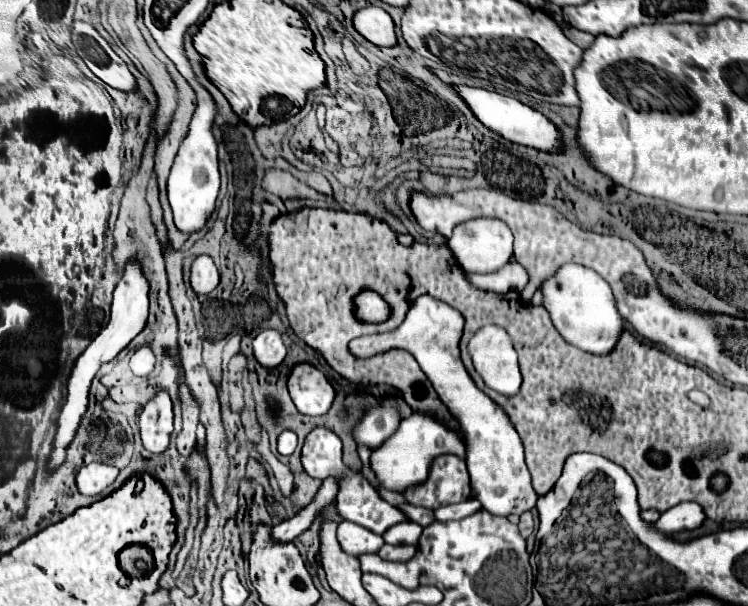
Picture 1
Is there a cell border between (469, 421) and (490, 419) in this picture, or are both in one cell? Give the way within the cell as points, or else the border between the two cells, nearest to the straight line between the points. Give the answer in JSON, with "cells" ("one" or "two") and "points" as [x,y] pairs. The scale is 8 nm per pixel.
{"cells":"one","points":[[482,425]]}

